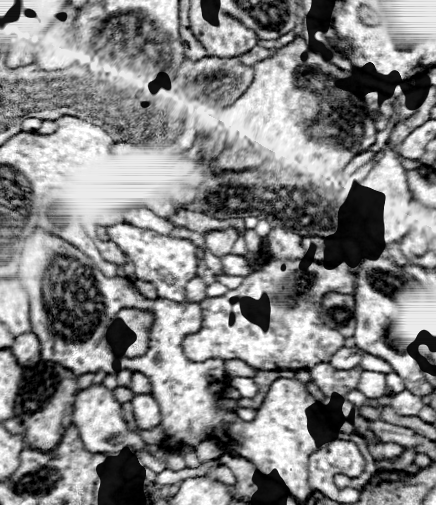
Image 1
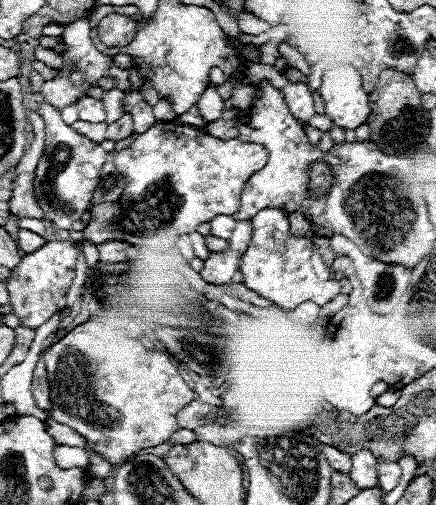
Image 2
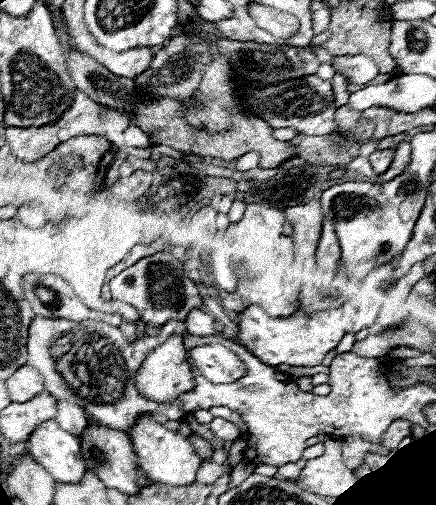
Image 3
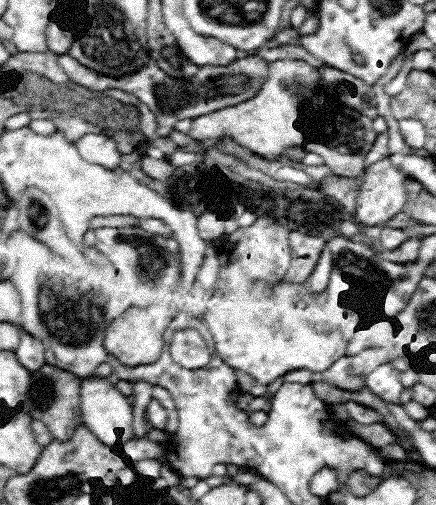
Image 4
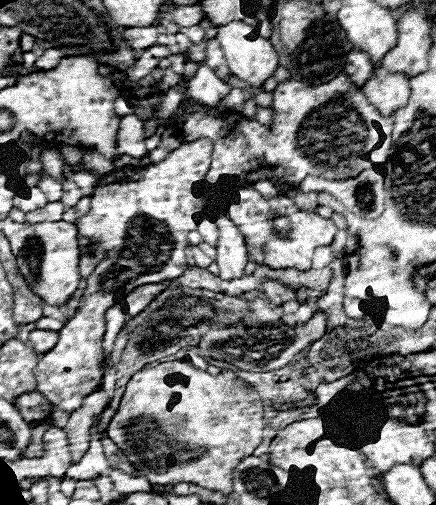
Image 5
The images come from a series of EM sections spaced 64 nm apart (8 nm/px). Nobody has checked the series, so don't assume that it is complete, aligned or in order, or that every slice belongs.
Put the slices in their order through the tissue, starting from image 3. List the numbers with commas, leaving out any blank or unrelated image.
3, 4, 1, 2, 5

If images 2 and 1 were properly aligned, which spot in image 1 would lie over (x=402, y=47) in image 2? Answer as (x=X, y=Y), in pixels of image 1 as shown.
(x=38, y=483)

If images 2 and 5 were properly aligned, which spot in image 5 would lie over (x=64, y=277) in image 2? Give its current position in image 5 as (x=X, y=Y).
(x=93, y=349)

